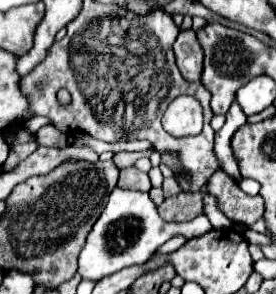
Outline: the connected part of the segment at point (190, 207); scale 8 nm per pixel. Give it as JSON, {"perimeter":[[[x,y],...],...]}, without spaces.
{"perimeter":[[[181,192],[177,196],[167,198],[159,206],[159,215],[169,222],[185,222],[193,220],[197,214],[203,214],[201,194],[197,192]]]}

